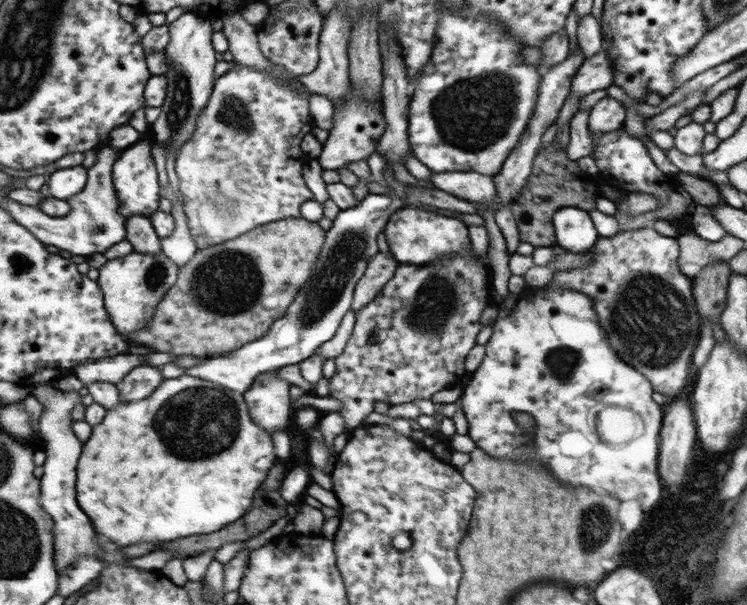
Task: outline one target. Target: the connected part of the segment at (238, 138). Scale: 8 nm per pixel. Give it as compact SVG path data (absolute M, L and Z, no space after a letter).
M233 64L213 85L206 108L196 118L195 134L176 157L188 229L198 250L236 239L282 218L300 218L302 202L314 198L302 178L306 154L300 150L300 142L310 132L310 114L306 98L298 94L300 81L278 82L266 70Z

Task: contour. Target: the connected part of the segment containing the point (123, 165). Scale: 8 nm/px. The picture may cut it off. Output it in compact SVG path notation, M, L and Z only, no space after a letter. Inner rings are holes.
M140 139L124 149L124 155L118 158L115 168L115 188L119 192L119 199L123 201L122 214L126 220L134 216L150 217L159 210L158 174L154 168L148 140Z

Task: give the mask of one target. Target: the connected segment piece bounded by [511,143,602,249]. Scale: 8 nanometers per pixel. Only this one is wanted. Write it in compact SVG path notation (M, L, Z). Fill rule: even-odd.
M549 143L535 158L532 174L528 177L511 203L521 242L555 249L559 244L554 224L556 211L562 207L576 207L585 211L599 207L602 195L595 177L584 172L576 160L570 160L564 147Z

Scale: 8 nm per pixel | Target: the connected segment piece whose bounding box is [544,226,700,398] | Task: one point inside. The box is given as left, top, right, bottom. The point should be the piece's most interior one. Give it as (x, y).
(645, 304)

